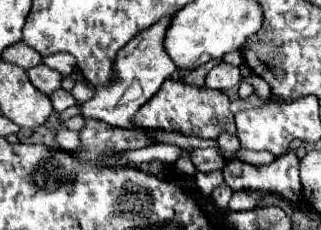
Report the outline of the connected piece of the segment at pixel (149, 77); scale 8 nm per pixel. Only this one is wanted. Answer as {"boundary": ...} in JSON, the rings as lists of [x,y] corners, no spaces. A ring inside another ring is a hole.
{"boundary":[[[169,16],[161,18],[157,24],[153,24],[147,30],[143,30],[141,34],[137,34],[127,46],[123,46],[117,52],[117,58],[113,62],[113,74],[115,74],[113,82],[105,84],[105,86],[97,86],[95,88],[95,96],[81,104],[81,116],[83,118],[103,120],[103,122],[107,122],[111,126],[117,126],[117,128],[135,128],[131,124],[133,114],[177,70],[175,64],[171,62],[171,58],[165,54],[165,48],[163,48],[163,36],[165,36],[167,26],[169,26]]]}

